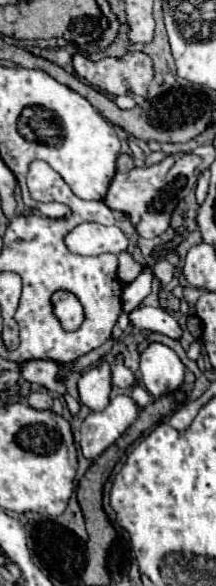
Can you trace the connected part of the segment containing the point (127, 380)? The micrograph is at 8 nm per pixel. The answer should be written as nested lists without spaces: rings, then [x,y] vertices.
[[[116,356],[114,364],[112,364],[112,384],[116,388],[130,388],[134,384],[134,374],[124,366],[122,356]]]

